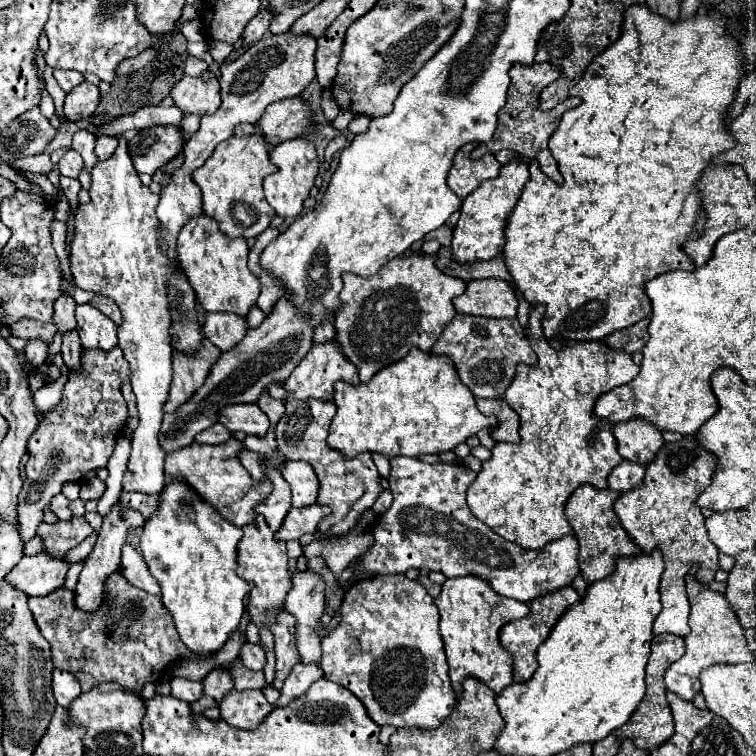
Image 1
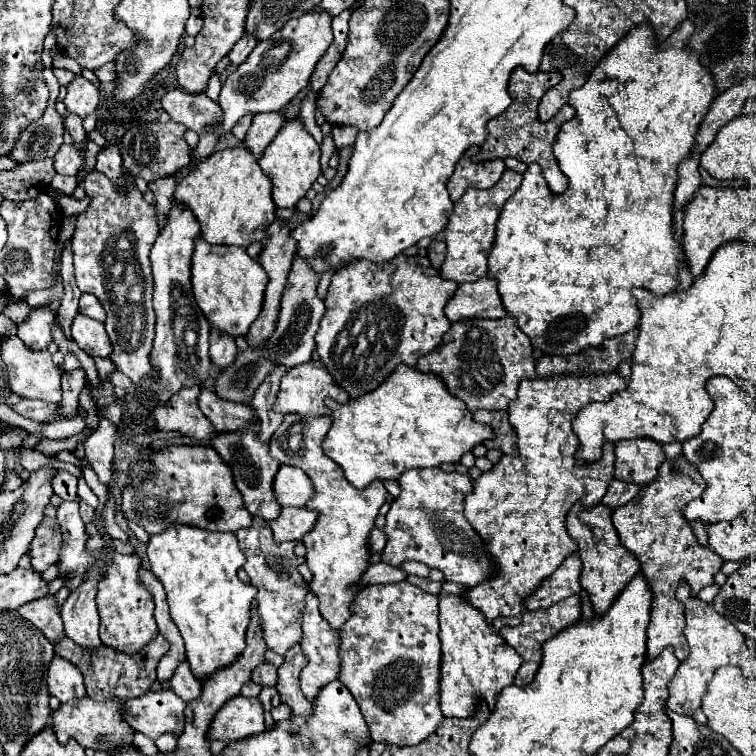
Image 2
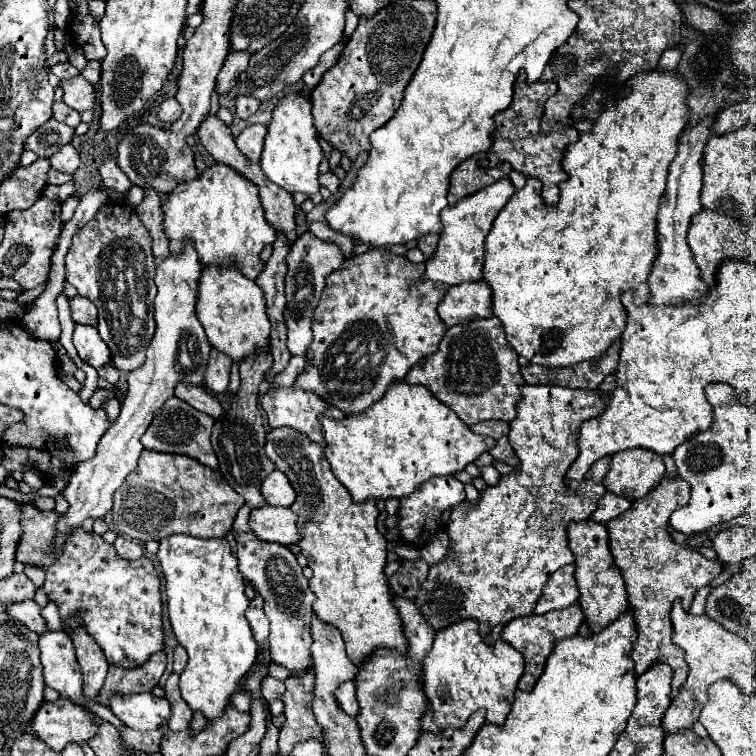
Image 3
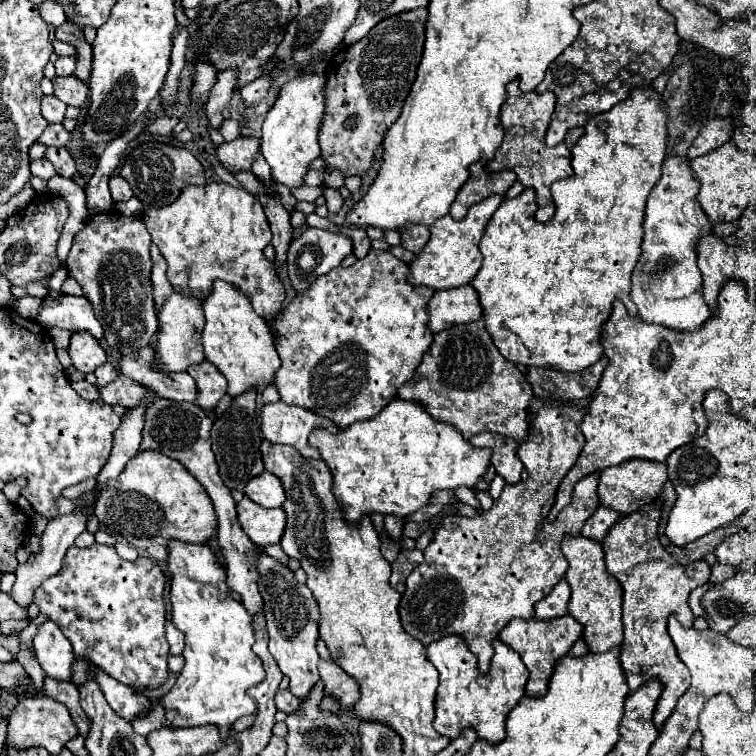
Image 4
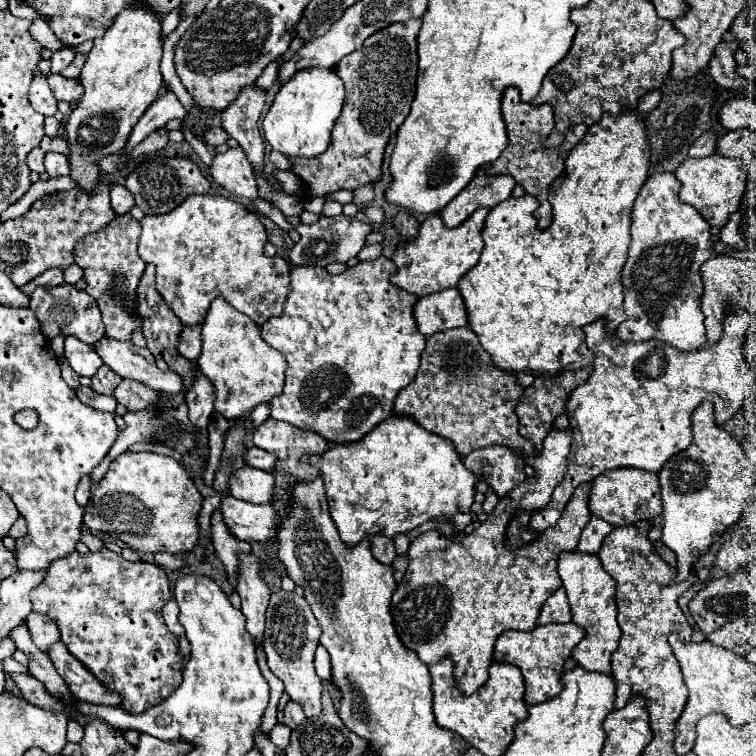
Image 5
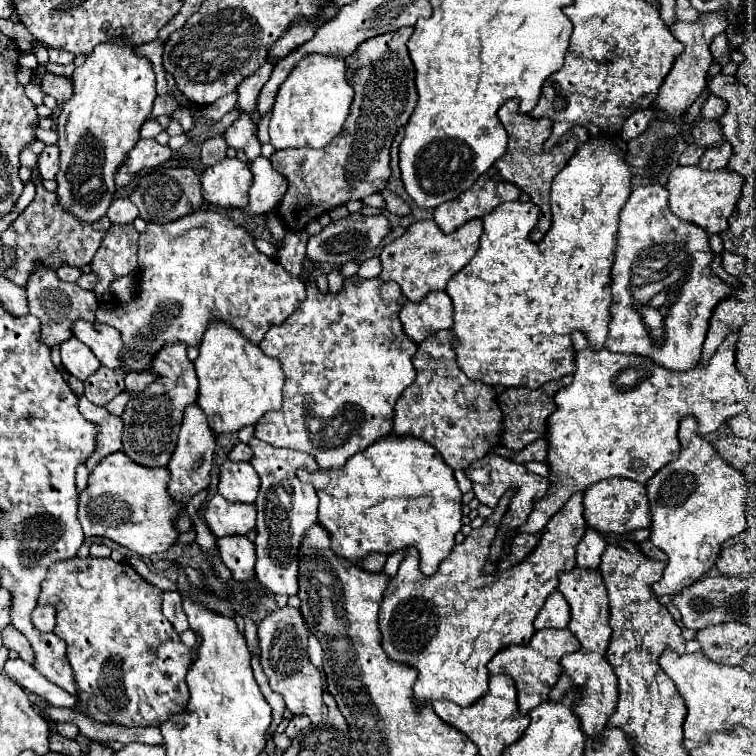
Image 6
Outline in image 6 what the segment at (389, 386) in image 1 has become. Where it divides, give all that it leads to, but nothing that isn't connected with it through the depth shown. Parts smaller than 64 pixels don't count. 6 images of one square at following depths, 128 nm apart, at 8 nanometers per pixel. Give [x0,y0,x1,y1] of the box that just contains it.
[297,434,462,576]

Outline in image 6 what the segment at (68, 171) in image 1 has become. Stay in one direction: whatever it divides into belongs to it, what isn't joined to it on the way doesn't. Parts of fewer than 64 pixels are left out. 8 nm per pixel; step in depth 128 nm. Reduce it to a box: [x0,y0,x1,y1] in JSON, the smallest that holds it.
[38,144,58,180]

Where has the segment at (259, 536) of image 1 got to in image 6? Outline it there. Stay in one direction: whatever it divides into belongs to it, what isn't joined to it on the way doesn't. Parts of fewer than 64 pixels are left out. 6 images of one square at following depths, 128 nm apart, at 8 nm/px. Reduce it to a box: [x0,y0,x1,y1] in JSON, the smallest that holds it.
[258,606,326,724]

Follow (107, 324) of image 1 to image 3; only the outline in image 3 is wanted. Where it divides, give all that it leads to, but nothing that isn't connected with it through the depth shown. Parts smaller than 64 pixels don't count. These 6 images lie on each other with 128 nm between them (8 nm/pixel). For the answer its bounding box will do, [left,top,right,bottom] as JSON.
[74,324,110,368]

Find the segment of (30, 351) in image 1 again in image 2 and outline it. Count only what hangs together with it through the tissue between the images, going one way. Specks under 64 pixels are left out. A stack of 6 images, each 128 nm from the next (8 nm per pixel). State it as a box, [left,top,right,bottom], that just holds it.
[18,304,56,348]

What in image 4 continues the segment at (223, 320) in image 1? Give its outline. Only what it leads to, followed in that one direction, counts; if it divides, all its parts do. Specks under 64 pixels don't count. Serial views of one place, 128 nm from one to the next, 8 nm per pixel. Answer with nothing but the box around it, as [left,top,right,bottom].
[188,360,226,412]

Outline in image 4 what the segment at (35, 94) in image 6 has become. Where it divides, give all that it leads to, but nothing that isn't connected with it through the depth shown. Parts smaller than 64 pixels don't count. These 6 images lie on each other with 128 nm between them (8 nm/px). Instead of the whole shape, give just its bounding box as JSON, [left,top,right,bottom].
[42,96,66,122]

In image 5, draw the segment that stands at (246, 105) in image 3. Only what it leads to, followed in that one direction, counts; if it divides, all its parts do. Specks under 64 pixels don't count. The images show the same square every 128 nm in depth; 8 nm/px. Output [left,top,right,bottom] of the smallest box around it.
[256,58,282,88]

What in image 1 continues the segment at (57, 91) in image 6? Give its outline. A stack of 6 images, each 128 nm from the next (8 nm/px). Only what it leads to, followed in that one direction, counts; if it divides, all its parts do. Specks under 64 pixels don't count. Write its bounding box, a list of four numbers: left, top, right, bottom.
[64,82,100,122]

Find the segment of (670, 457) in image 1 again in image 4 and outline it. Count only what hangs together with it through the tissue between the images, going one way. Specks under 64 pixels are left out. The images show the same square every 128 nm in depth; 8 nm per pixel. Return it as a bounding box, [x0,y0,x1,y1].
[602,504,710,732]

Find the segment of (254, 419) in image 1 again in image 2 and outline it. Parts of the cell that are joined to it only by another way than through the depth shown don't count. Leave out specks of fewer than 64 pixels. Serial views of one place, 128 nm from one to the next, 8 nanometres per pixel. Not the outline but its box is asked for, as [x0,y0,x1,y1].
[198,388,254,432]

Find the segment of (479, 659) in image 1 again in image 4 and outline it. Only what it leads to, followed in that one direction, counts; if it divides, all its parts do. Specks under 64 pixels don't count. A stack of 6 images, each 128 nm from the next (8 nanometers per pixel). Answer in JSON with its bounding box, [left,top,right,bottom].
[426,636,528,744]

